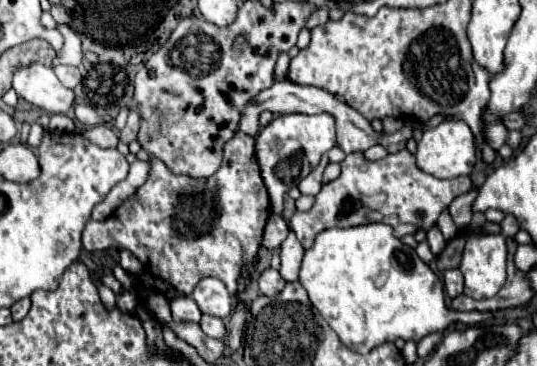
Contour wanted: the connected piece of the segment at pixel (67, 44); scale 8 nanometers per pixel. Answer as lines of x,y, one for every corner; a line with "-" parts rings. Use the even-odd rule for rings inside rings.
58,25
57,29
62,31
64,36
64,46
61,50
62,55
58,55
54,59
54,65
67,64
79,66
82,62
83,50
82,43
79,35
72,33
71,27

